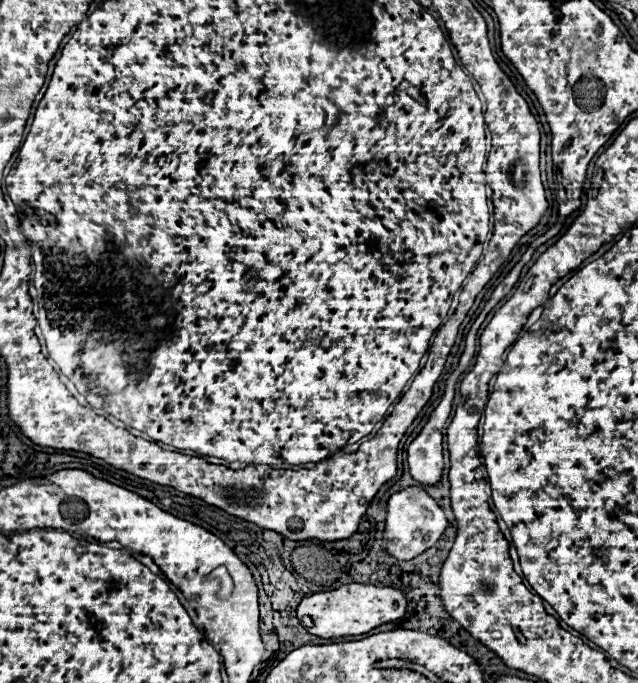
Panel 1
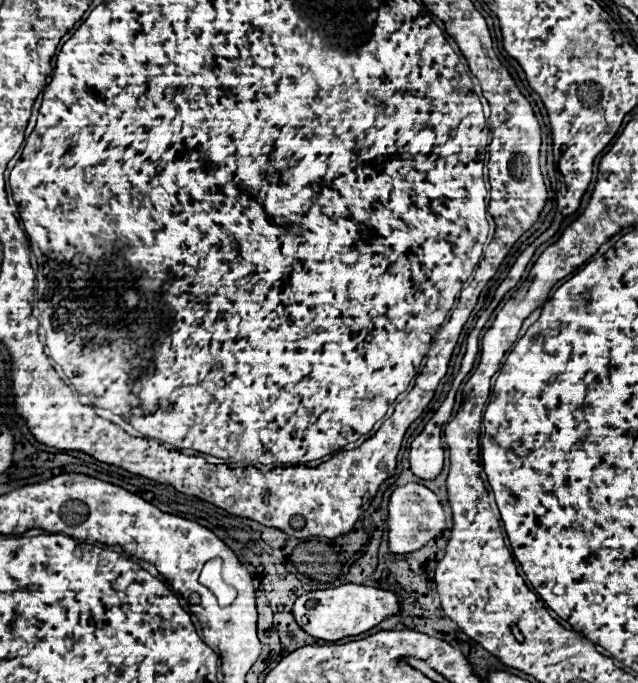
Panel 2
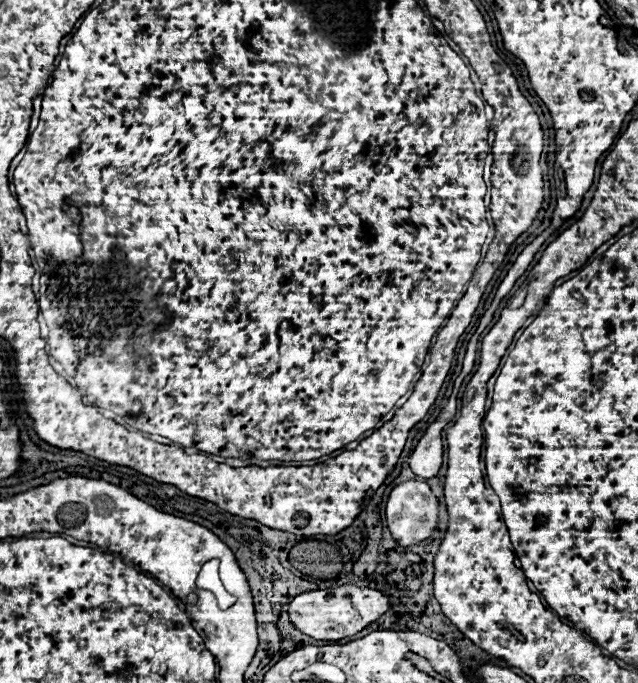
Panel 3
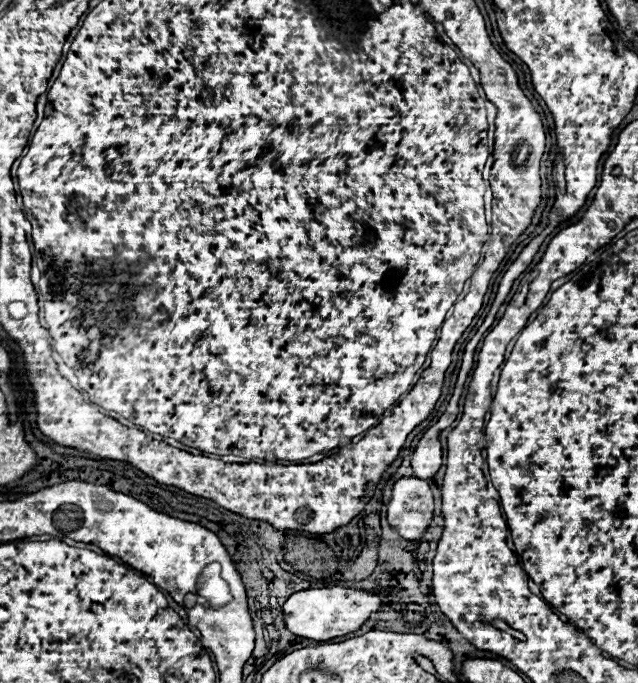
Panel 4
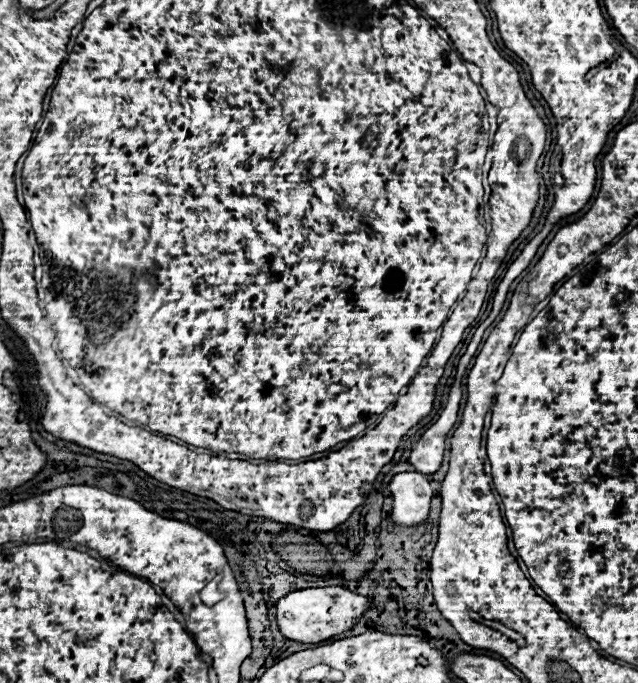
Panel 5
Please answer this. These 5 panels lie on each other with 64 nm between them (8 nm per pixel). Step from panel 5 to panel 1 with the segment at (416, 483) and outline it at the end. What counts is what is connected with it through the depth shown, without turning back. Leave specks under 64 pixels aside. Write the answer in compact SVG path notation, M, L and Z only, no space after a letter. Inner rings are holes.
M412 486L396 492L388 500L388 516L384 528L384 546L390 556L396 560L412 560L426 552L428 548L436 546L440 536L444 534L448 522L442 508L428 496L426 490Z

